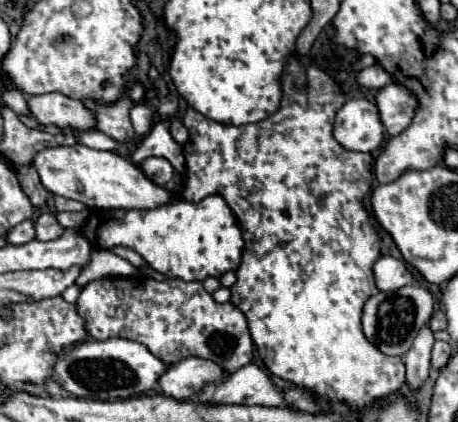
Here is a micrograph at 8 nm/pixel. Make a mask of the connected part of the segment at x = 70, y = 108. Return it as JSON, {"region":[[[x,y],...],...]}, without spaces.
{"region":[[[28,95],[28,109],[38,123],[72,127],[74,131],[88,131],[94,125],[94,115],[80,101],[68,99],[68,95]]]}

